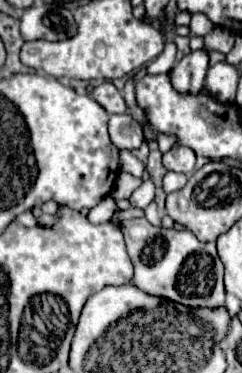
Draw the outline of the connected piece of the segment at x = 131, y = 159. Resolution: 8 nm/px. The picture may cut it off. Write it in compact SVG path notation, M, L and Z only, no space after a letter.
M120 150L120 168L124 172L130 172L132 176L142 176L144 172L144 164L136 156L132 156L128 150Z

